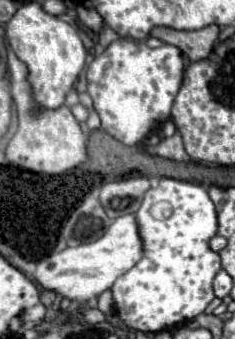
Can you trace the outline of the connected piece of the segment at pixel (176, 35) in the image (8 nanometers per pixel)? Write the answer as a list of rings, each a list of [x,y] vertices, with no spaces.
[[[206,26],[204,30],[194,30],[194,32],[182,32],[182,30],[172,30],[172,28],[156,28],[152,30],[152,36],[162,40],[164,44],[172,44],[182,50],[190,58],[190,62],[200,62],[206,60],[214,48],[214,42],[218,38],[218,28],[216,26]]]

